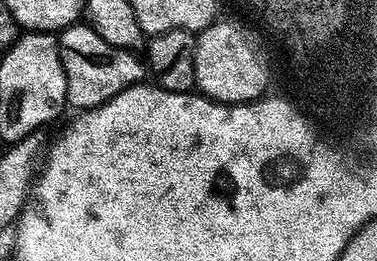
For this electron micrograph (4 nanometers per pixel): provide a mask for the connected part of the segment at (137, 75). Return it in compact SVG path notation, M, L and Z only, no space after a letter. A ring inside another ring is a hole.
M77 21L59 32L58 38L62 69L66 73L68 103L80 107L76 109L101 107L123 91L145 82L145 60L135 51L127 51L118 45L110 45L110 41L102 41L91 25Z

